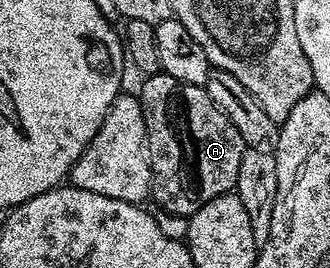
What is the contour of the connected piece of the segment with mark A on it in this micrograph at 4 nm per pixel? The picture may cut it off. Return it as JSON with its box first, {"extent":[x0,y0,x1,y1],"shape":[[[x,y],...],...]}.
{"extent":[137,72,245,201],"shape":[[[162,72],[146,75],[142,81],[143,87],[137,90],[140,104],[147,102],[147,98],[163,98],[163,106],[171,110],[171,118],[179,122],[179,134],[183,134],[183,146],[187,146],[187,166],[191,166],[191,186],[195,186],[195,194],[209,201],[214,199],[211,194],[217,197],[232,193],[237,184],[237,172],[241,172],[245,149],[241,132],[237,132],[221,108],[209,100],[204,87],[179,82]]]}

